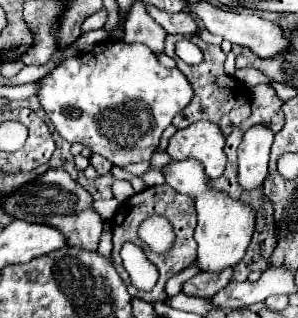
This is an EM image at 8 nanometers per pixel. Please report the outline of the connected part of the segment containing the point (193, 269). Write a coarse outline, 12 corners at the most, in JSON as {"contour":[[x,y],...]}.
{"contour":[[193,262],[181,274],[175,274],[165,284],[165,294],[171,298],[181,292],[183,282],[199,272]]}

